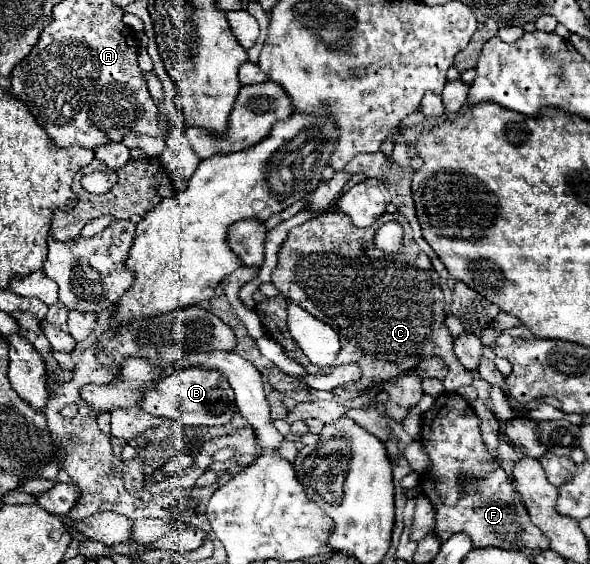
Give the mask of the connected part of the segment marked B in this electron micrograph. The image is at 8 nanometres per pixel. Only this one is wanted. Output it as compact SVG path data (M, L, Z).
M183 367L161 379L151 391L145 393L141 407L159 417L175 419L183 425L199 427L199 425L225 425L235 415L235 395L231 393L231 385L217 371L207 371L203 367Z

